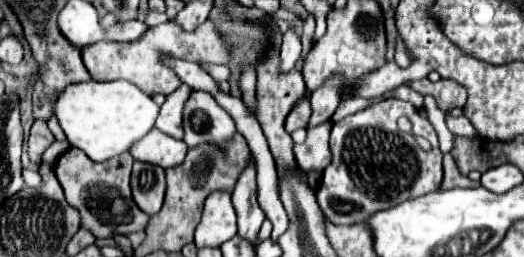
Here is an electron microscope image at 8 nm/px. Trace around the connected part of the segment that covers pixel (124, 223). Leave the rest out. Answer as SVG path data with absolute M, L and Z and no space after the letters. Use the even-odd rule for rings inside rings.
M79 148L65 150L55 164L55 176L65 190L67 202L81 214L81 228L87 228L95 238L111 238L115 234L139 232L149 222L149 216L141 212L131 198L131 164L133 156L129 152L117 156L115 160L93 162L85 152L79 152Z

